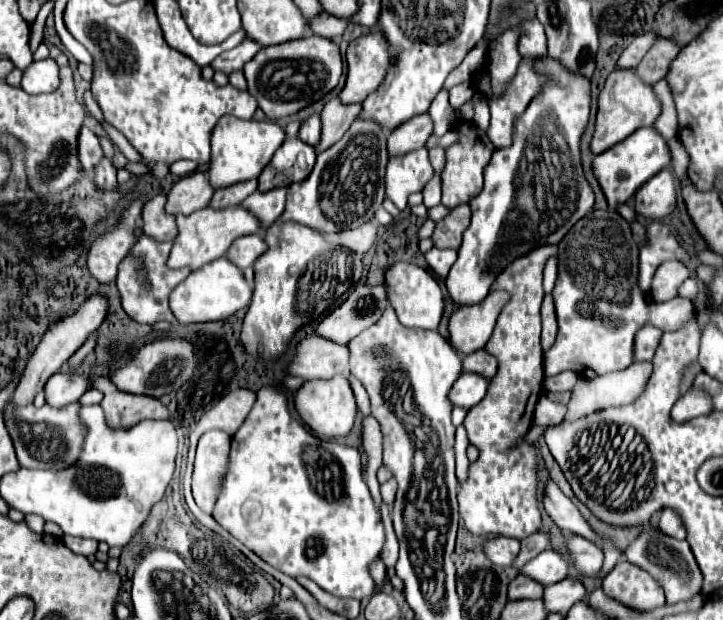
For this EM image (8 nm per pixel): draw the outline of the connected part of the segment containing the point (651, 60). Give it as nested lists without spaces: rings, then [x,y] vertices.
[[[658,39],[652,49],[646,53],[646,57],[638,63],[636,71],[638,75],[648,83],[648,85],[654,85],[656,81],[664,79],[668,69],[670,69],[670,63],[678,57],[678,53],[682,51],[682,47],[670,39]]]

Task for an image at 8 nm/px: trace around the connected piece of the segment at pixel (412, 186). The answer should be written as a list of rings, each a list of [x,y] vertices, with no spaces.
[[[426,147],[398,157],[390,157],[384,177],[386,197],[402,211],[406,209],[406,199],[412,193],[420,193],[432,177],[434,169],[428,159]]]

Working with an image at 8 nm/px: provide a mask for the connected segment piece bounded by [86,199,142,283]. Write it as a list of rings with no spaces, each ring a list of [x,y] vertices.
[[[134,199],[126,209],[124,217],[120,219],[120,225],[114,227],[114,231],[110,231],[108,235],[102,235],[90,247],[90,253],[86,259],[88,269],[100,283],[108,283],[116,277],[122,257],[126,257],[126,253],[130,251],[130,245],[134,245],[136,237],[132,235],[132,231],[140,217],[140,207],[142,203]]]

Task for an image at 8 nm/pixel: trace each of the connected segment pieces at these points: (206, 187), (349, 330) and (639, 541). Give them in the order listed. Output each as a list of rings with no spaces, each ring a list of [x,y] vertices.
[[[196,171],[192,175],[182,177],[178,183],[174,183],[174,187],[168,193],[166,211],[174,213],[174,215],[176,213],[190,215],[190,213],[210,205],[212,195],[214,195],[214,187],[210,185],[208,175]]]
[[[358,285],[346,295],[346,301],[342,301],[316,327],[316,335],[322,335],[338,343],[348,343],[360,331],[374,325],[382,317],[386,307],[388,307],[388,295],[384,285],[378,287]]]
[[[644,527],[644,531],[628,545],[624,555],[630,563],[648,571],[664,587],[666,603],[678,603],[678,601],[690,599],[698,595],[702,589],[702,573],[698,569],[698,563],[692,555],[688,541],[676,541],[674,537],[664,535],[656,527]]]

